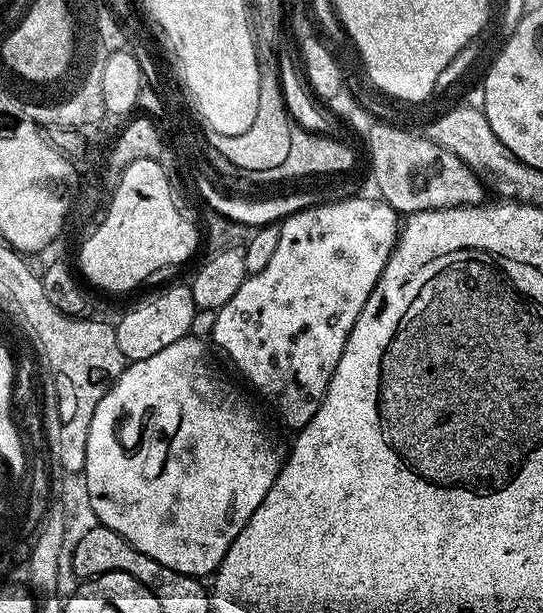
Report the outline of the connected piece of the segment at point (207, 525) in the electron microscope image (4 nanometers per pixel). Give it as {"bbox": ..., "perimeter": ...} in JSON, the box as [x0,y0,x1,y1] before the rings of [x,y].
{"bbox":[83,336,286,579],"perimeter":[[[186,336],[175,340],[175,344],[167,344],[163,352],[155,352],[155,356],[147,356],[147,360],[128,363],[125,371],[113,382],[111,389],[99,400],[99,408],[95,408],[95,416],[91,416],[91,432],[87,432],[87,456],[83,467],[83,477],[90,492],[91,508],[98,523],[123,536],[139,552],[151,556],[151,560],[159,560],[159,564],[167,564],[167,568],[175,568],[177,572],[190,574],[193,578],[204,579],[216,574],[221,566],[223,556],[227,556],[227,548],[231,548],[233,538],[243,532],[247,520],[263,504],[263,496],[271,492],[271,484],[285,463],[286,451],[277,450],[273,441],[277,434],[269,426],[261,426],[265,418],[249,403],[249,398],[233,382],[228,382],[223,375],[217,374],[213,366],[209,366],[209,358],[205,355],[206,343],[202,339]]]}

